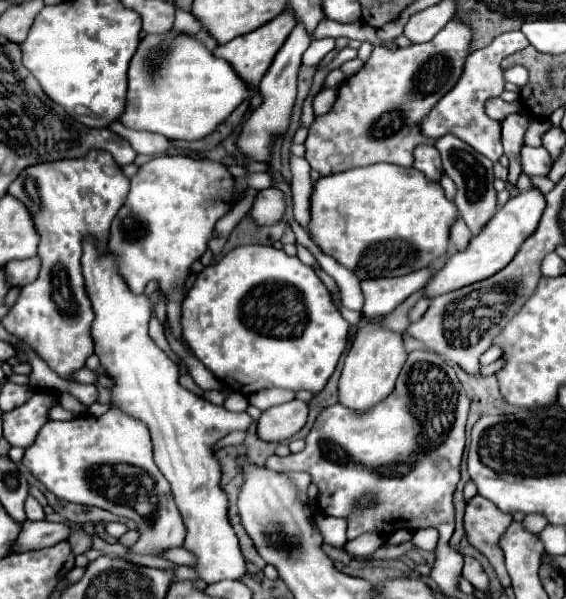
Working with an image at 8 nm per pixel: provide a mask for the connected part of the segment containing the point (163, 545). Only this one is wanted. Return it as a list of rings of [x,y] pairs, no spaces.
[[[110,407],[110,411],[98,419],[76,417],[72,421],[48,421],[38,433],[34,445],[26,449],[22,465],[58,499],[80,503],[80,505],[90,505],[90,507],[100,507],[114,515],[134,519],[140,531],[140,539],[132,547],[134,553],[160,555],[164,549],[180,547],[184,541],[182,515],[178,513],[178,507],[174,507],[174,499],[172,499],[166,477],[160,473],[160,469],[156,467],[152,459],[150,431],[136,417],[122,413],[122,409]]]

